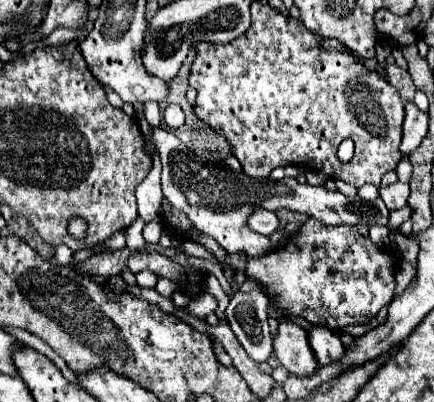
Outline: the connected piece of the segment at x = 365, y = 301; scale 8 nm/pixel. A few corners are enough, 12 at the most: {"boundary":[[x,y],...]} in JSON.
{"boundary":[[308,217],[248,259],[284,315],[364,325],[392,301],[394,253]]}

